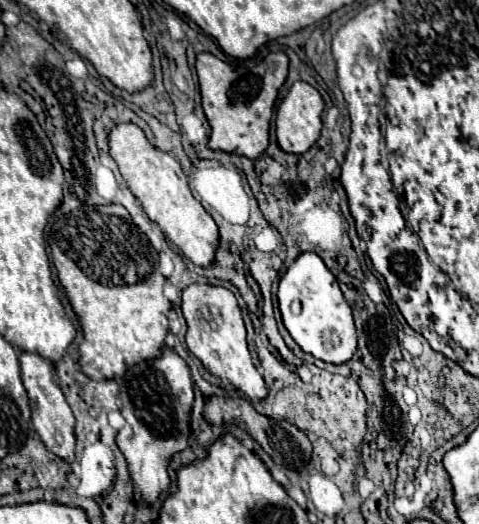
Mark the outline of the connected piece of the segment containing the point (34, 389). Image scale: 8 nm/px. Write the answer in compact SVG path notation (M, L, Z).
M21 351L19 353L19 365L21 365L23 385L25 385L27 393L29 393L31 421L33 421L33 427L35 427L37 435L47 445L47 449L53 451L57 457L73 461L73 449L75 449L73 427L75 427L75 417L73 417L71 407L67 405L67 401L65 401L59 385L55 383L53 365L47 359L43 359L41 355L29 353L29 351Z

